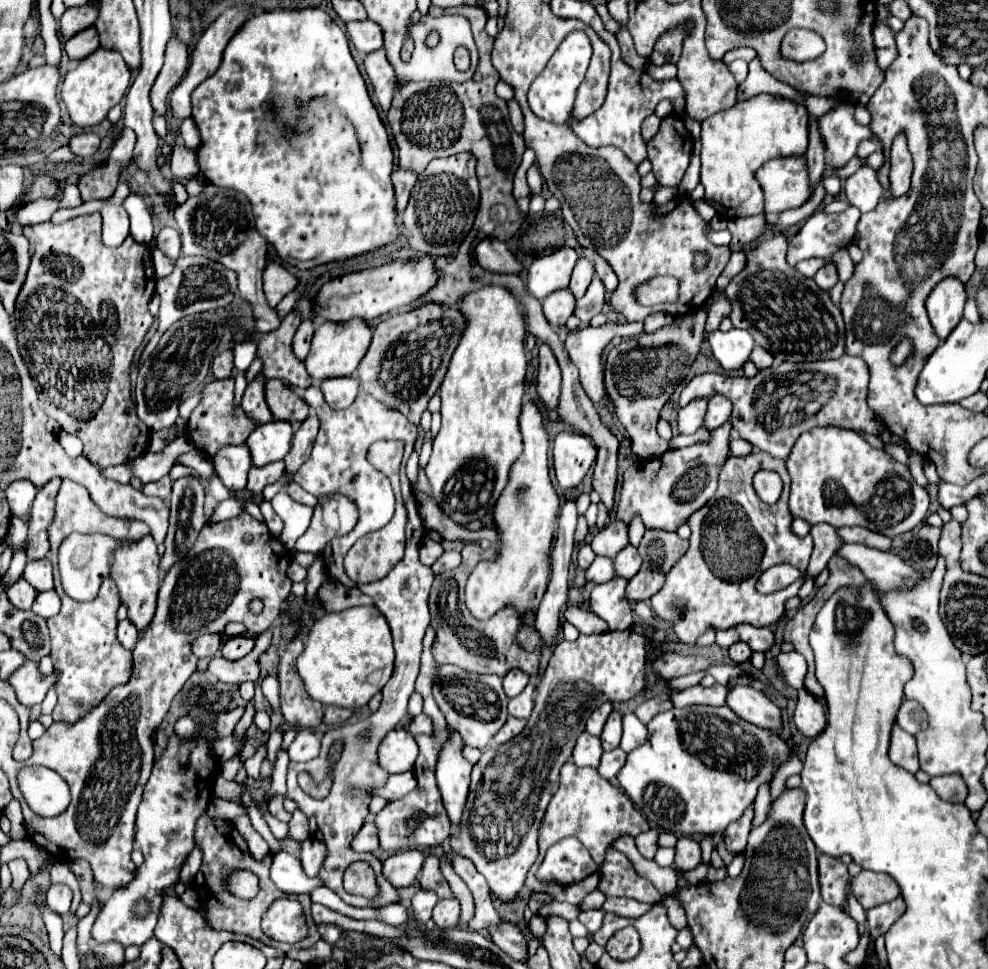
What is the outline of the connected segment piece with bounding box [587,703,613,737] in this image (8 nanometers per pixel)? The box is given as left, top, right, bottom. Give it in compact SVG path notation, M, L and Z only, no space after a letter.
M603 703L601 707L597 707L591 717L587 719L587 733L599 737L601 735L601 727L605 727L605 719L611 715L613 711L613 703Z

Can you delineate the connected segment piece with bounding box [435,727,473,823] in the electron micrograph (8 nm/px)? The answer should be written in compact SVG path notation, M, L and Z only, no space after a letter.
M449 727L449 739L445 739L441 747L441 755L437 757L437 785L453 823L459 823L461 811L469 791L469 777L471 777L471 763L463 757L463 739Z

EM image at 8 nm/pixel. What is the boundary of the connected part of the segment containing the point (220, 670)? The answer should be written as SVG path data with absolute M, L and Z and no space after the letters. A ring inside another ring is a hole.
M255 647L243 659L227 661L223 657L213 657L209 661L209 673L217 675L219 681L241 685L243 681L257 681L259 675L259 655L263 653L261 647Z

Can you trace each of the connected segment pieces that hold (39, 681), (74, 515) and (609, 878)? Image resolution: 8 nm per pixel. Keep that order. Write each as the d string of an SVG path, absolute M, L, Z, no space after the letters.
M25 661L9 679L9 683L15 687L17 699L23 705L37 705L43 701L45 693L55 687L59 677L59 671L55 669L51 675L43 675L39 669L39 663Z
M65 479L61 489L59 489L59 495L57 495L57 513L55 513L55 521L53 525L49 527L49 541L51 541L51 561L55 563L55 569L57 569L57 555L61 545L61 539L65 539L67 535L71 533L103 533L103 535L111 535L111 537L121 537L121 539L141 539L143 535L149 533L149 527L147 523L143 521L137 521L137 519L123 519L123 517L111 517L111 515L105 515L93 501L91 501L91 495L87 493L85 487Z
M609 847L605 853L605 863L599 869L599 891L607 897L631 897L641 903L659 903L663 895L653 887L653 883L641 877L633 863L621 851Z

